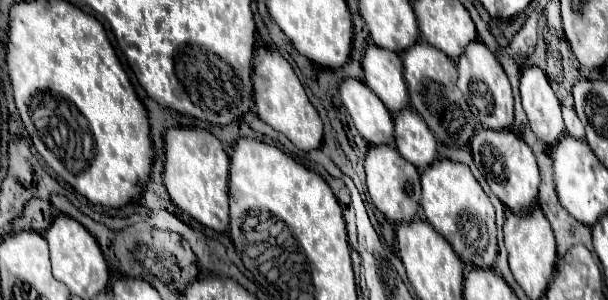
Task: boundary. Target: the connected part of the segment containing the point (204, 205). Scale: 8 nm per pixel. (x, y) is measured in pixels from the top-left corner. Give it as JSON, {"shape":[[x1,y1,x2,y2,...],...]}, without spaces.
{"shape":[[171,127,165,131,165,165,163,181,173,203,189,213,193,219,215,231,227,231,229,205,227,205,227,173,229,157,221,141,207,129]]}

